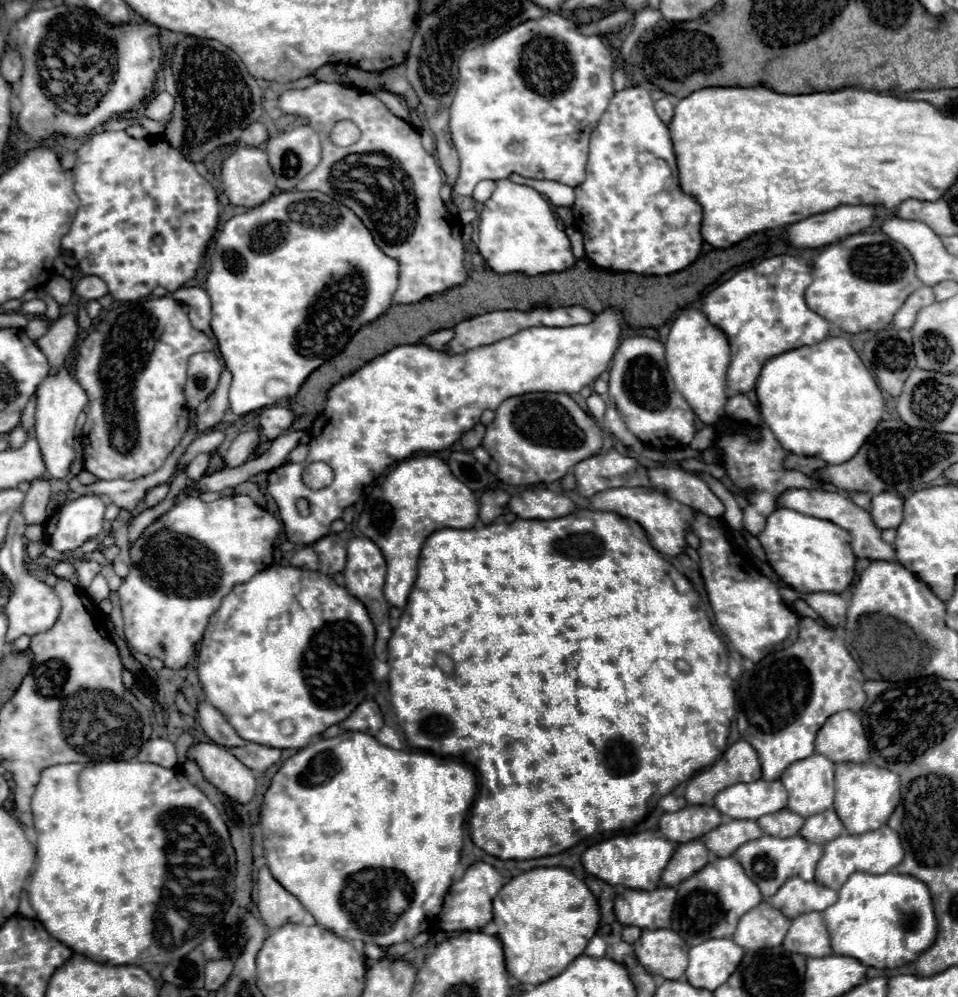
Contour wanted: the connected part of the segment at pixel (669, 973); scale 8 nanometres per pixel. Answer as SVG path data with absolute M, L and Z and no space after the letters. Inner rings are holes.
M644 929L632 947L650 975L662 975L664 979L684 977L690 947L672 929Z

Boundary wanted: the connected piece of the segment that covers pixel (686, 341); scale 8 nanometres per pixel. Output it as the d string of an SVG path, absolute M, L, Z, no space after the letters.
M684 309L670 327L666 339L666 359L676 389L684 395L684 399L688 399L696 417L706 425L714 425L724 415L724 405L728 401L724 377L730 363L730 347L726 335L710 325L702 311Z

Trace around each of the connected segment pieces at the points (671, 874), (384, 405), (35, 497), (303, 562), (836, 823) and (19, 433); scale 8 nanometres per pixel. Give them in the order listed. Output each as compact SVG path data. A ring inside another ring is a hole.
M698 839L678 845L674 857L670 859L668 867L662 873L662 883L668 887L678 887L684 879L688 879L688 875L700 871L700 867L708 863L708 857L710 857L708 849Z
M606 309L594 315L594 321L588 325L576 327L532 327L524 329L508 339L496 341L492 345L474 347L464 353L448 353L446 349L434 349L428 343L414 343L394 347L392 351L378 355L356 373L344 377L336 383L326 395L326 407L318 421L312 425L310 453L306 463L324 461L334 471L334 481L320 489L312 491L302 483L302 469L290 463L284 469L270 471L268 493L274 497L280 519L284 523L286 537L298 545L312 545L330 531L330 523L342 517L346 507L352 507L366 485L370 485L378 475L382 475L392 463L408 459L416 453L438 453L452 447L466 431L470 431L478 421L482 411L496 409L504 399L512 395L526 395L532 391L540 393L578 393L582 387L592 385L606 369L618 349L620 335L620 315L614 309ZM306 497L310 503L310 515L302 517L296 511L296 501Z
M36 479L30 483L30 491L26 493L22 513L28 525L42 525L46 521L48 501L52 499L52 487L44 479Z
M302 547L300 551L296 551L290 559L290 563L294 567L304 567L304 569L318 569L318 557L314 553L312 547Z
M832 809L808 817L800 831L800 835L812 843L828 843L828 839L836 839L836 835L842 833L844 833L844 825L840 823L838 815Z
M16 427L10 435L8 435L8 449L16 449L16 447L22 447L26 443L28 435L24 433L22 427Z

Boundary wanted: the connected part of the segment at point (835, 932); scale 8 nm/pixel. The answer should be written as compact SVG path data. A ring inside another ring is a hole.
M852 873L850 879L842 885L838 893L838 901L832 907L828 907L822 913L822 917L828 925L832 951L836 955L852 955L854 959L860 959L860 963L864 963L866 967L876 967L876 969L896 969L918 959L920 953L932 947L938 931L928 887L916 877L900 875L900 873L884 873L884 875Z

